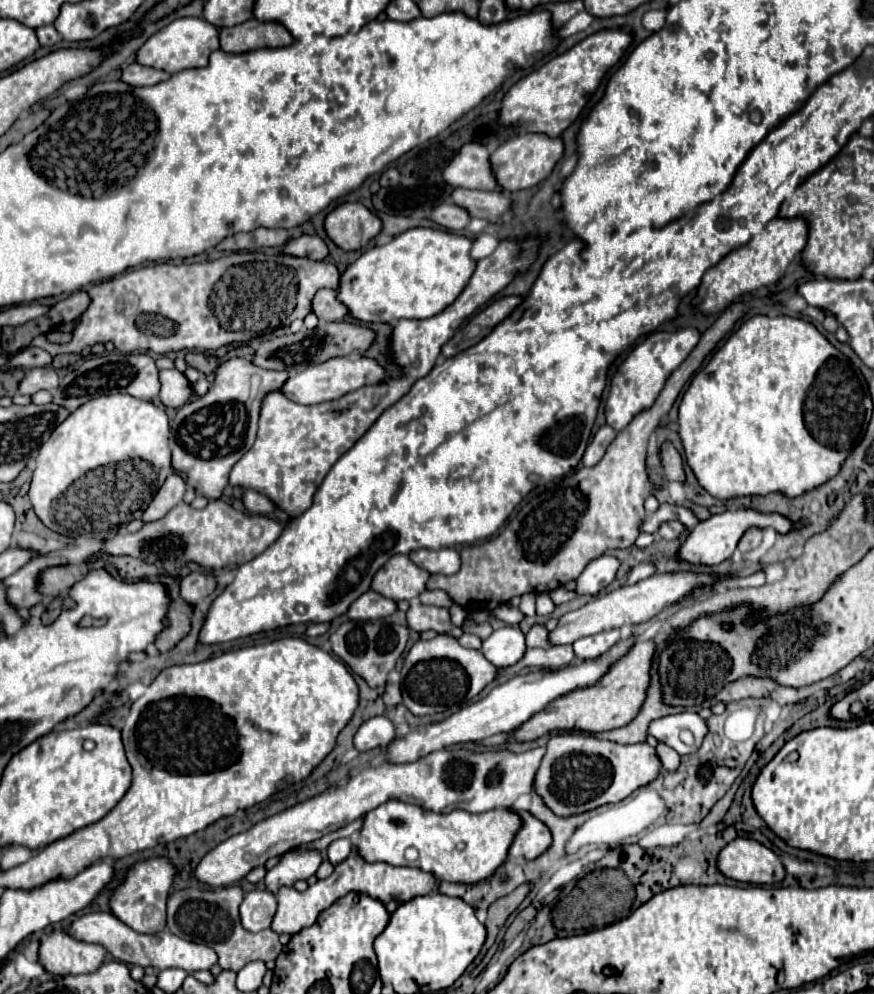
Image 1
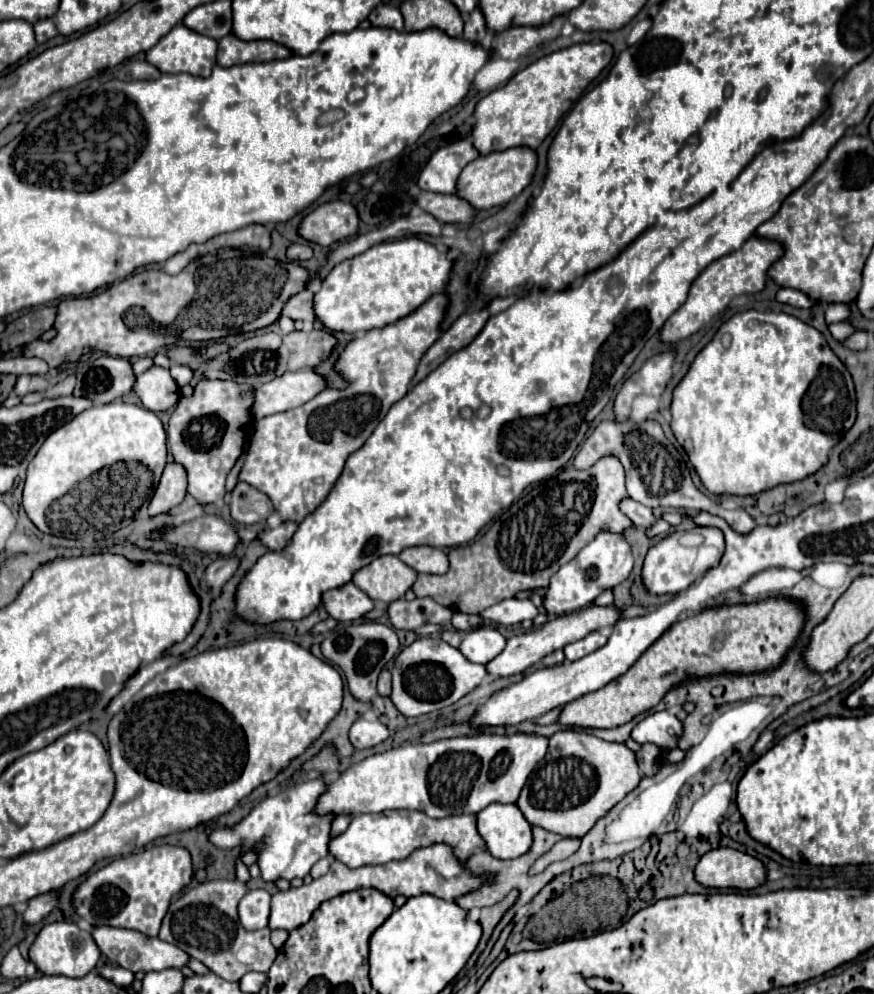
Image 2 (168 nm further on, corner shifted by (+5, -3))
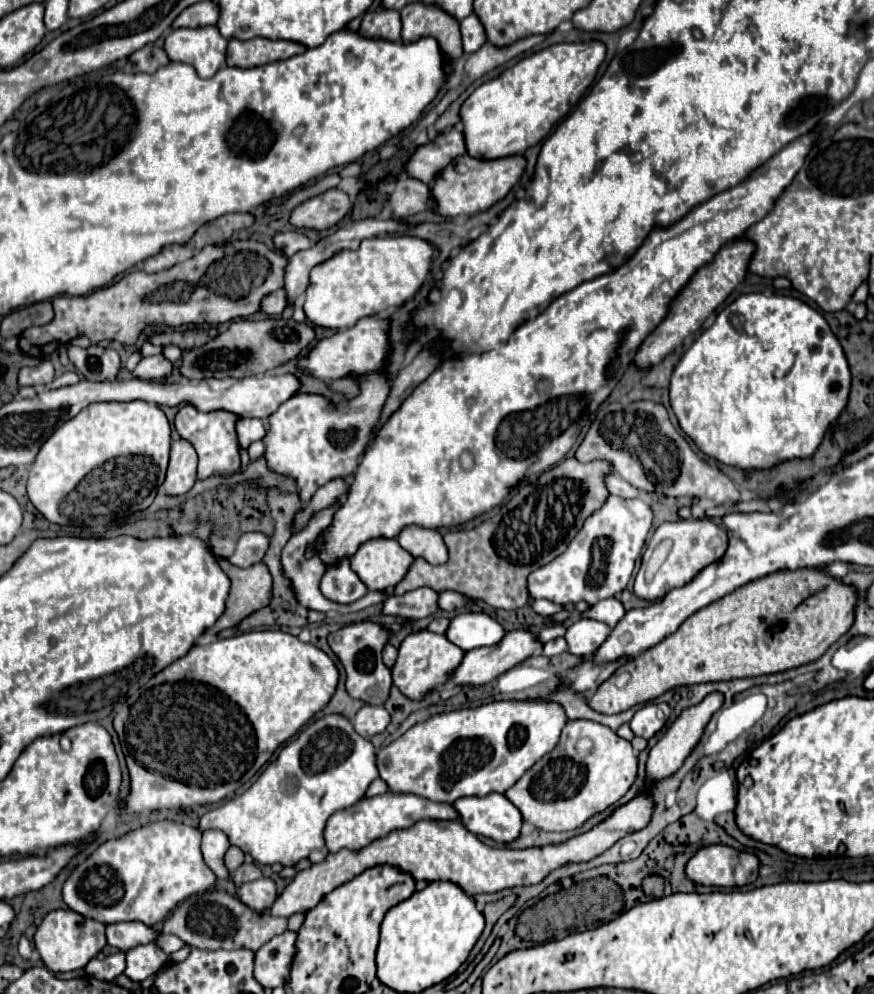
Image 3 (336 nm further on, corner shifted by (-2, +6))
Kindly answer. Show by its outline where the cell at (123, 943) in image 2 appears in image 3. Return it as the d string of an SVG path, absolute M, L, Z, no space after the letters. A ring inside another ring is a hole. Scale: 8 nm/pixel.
M123 921L107 925L107 943L121 951L129 951L145 943L157 943L157 937L159 933L153 927L143 925L139 921Z

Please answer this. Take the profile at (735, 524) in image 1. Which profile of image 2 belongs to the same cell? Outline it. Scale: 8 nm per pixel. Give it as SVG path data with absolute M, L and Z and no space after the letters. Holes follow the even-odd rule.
M696 526L688 532L672 532L658 544L654 544L644 560L642 584L648 594L678 594L686 590L694 580L704 576L706 570L718 566L724 554L724 534L718 528Z

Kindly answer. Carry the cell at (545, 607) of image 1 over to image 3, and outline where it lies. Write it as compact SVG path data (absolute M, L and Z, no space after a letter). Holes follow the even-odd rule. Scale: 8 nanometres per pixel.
M443 591L439 593L439 607L443 611L459 611L459 609L467 609L467 607L473 607L473 599L469 597L463 597L461 593L455 593L455 591Z

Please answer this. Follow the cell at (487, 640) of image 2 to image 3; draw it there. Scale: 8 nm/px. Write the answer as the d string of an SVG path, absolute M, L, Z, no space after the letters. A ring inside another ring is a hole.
M459 613L451 619L447 639L463 651L471 651L485 645L495 645L503 639L505 629L485 613Z

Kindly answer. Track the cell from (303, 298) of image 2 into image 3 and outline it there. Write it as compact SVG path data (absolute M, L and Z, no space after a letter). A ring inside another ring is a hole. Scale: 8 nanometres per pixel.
M279 289L263 299L261 311L269 313L269 315L281 315L283 309L287 309L287 305L291 305L291 301L287 301L287 293L283 293L283 289Z

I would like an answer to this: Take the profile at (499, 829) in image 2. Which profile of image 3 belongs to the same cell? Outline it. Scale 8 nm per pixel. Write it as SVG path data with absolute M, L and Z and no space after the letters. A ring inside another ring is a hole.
M505 795L461 797L455 801L455 809L459 811L463 825L475 835L489 837L497 843L511 843L521 835L523 815Z

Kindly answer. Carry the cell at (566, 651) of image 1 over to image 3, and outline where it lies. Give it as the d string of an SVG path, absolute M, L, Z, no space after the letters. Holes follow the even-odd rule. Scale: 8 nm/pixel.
M557 637L557 639L549 641L549 643L545 643L545 647L543 647L543 655L547 655L547 657L561 655L563 651L567 651L567 641L563 637Z

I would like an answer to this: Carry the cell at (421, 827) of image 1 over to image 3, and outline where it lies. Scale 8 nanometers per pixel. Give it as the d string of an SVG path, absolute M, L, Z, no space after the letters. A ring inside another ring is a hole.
M383 793L371 799L361 799L353 807L341 809L333 813L325 825L325 847L335 853L339 849L363 849L363 845L369 845L371 841L379 837L387 837L391 829L409 829L415 825L415 821L455 821L459 819L459 813L449 803L435 803L417 795L409 793Z

